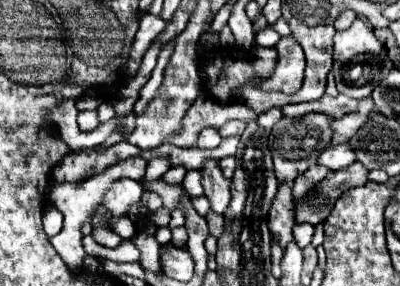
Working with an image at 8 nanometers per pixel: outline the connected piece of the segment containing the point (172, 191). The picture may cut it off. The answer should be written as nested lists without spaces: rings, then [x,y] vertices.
[[[154,180],[152,184],[146,186],[146,190],[154,190],[156,194],[162,196],[164,200],[164,206],[172,208],[172,206],[182,206],[182,186],[168,186],[168,184],[162,184],[160,180]]]

